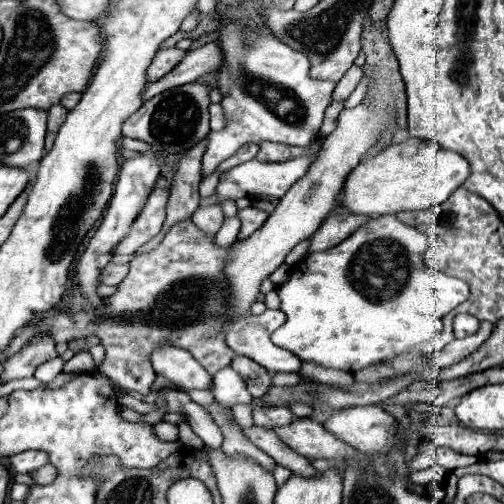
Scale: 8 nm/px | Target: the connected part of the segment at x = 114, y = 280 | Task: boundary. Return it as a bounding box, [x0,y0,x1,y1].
[99,263,129,285]

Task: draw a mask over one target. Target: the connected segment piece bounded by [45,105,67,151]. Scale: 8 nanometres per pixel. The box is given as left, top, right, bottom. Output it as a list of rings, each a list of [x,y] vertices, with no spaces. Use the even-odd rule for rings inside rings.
[[[55,105],[47,111],[47,137],[45,137],[45,151],[49,151],[49,147],[53,147],[53,139],[57,137],[57,131],[61,127],[61,123],[65,121],[67,109],[63,105]]]

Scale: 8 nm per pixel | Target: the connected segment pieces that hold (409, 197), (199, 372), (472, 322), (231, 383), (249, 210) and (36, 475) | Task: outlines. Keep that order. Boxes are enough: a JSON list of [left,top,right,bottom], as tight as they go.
[[341,139,469,215],[153,345,211,389],[453,313,481,339],[213,367,253,407],[239,207,267,239],[29,465,57,485]]

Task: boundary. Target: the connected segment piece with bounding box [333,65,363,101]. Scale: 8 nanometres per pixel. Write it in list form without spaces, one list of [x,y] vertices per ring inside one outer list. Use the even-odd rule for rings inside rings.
[[[353,65],[353,67],[343,75],[343,79],[337,83],[337,87],[335,87],[335,91],[333,91],[333,101],[343,101],[343,99],[347,99],[347,97],[355,91],[355,87],[357,87],[357,83],[359,83],[361,77],[363,77],[363,69],[357,67],[357,65]]]

